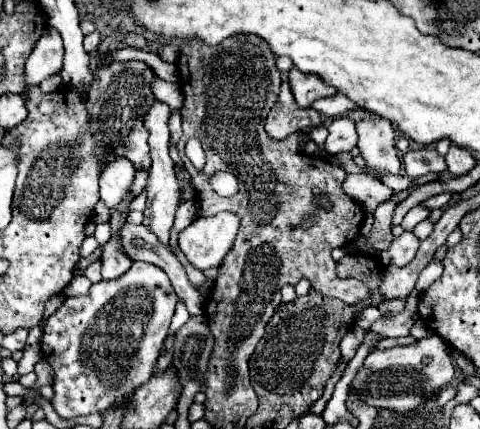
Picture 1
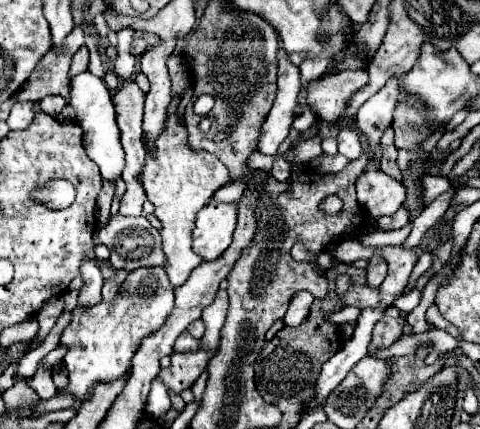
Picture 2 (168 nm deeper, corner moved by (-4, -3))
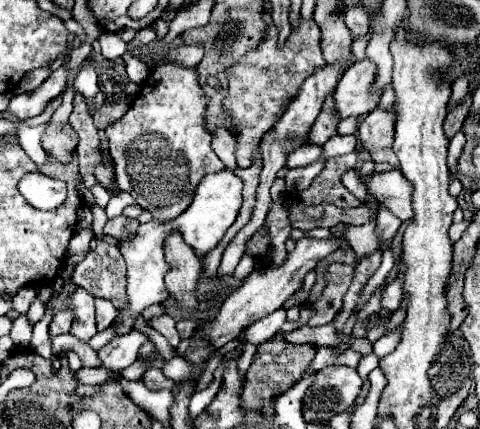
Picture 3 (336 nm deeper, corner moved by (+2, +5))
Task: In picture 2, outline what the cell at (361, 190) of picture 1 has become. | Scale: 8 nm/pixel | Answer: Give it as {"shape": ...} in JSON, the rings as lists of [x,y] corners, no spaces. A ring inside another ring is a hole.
{"shape":[[[366,170],[356,182],[356,194],[358,204],[374,218],[392,216],[406,200],[404,184],[380,170]]]}

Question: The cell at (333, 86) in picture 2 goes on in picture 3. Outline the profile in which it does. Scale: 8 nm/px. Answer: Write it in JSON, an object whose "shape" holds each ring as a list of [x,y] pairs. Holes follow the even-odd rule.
{"shape":[[[370,60],[354,62],[344,76],[340,78],[340,84],[334,90],[334,116],[344,120],[350,116],[368,114],[378,106],[376,96],[368,96],[368,88],[374,80],[374,64]]]}

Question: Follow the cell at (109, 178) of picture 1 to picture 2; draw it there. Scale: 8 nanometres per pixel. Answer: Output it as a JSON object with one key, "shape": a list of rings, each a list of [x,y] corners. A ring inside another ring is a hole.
{"shape":[[[82,72],[70,82],[70,106],[76,110],[76,120],[84,130],[84,146],[88,156],[100,166],[100,172],[106,180],[116,182],[116,176],[124,170],[124,150],[120,144],[120,130],[116,126],[116,112],[112,104],[112,94],[104,80],[96,78],[92,72]]]}

